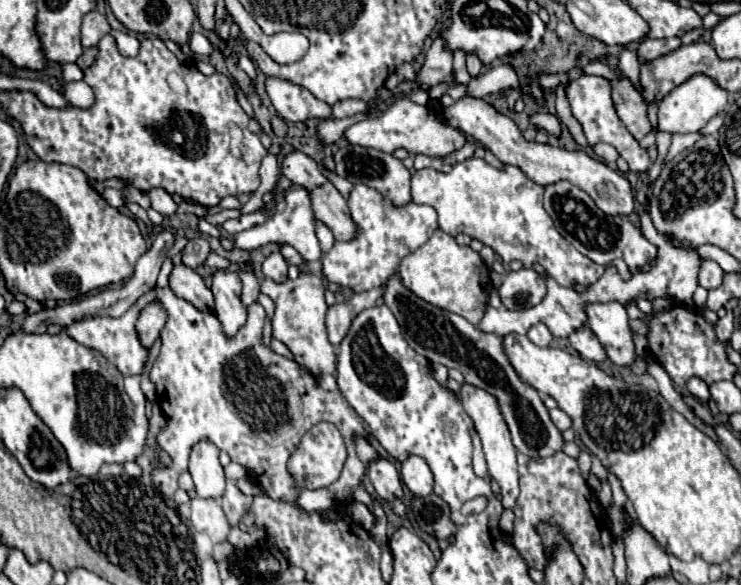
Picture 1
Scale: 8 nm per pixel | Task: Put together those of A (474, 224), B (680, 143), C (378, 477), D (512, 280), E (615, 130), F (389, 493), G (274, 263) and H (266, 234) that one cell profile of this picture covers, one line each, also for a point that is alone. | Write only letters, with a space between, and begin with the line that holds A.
A
B
C F
D
E
G
H

